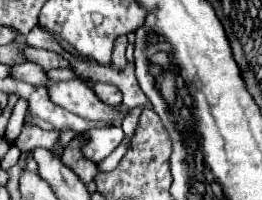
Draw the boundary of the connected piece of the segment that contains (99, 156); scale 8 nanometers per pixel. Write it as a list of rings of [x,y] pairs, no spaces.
[[[116,125],[90,129],[84,135],[86,135],[86,143],[80,147],[80,151],[86,159],[90,159],[94,163],[104,161],[124,139],[122,127],[116,127]]]

